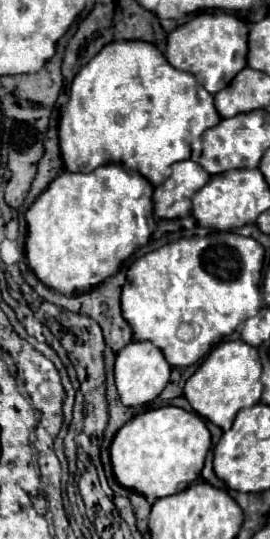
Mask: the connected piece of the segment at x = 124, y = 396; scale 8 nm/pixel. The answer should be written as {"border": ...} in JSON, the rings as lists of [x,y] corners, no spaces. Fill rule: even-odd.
{"border":[[[133,340],[129,342],[129,346],[119,350],[117,360],[115,360],[115,386],[117,386],[121,402],[125,402],[125,406],[129,408],[143,406],[155,400],[165,388],[165,384],[169,382],[169,374],[171,374],[171,366],[167,364],[163,352],[151,342]]]}

